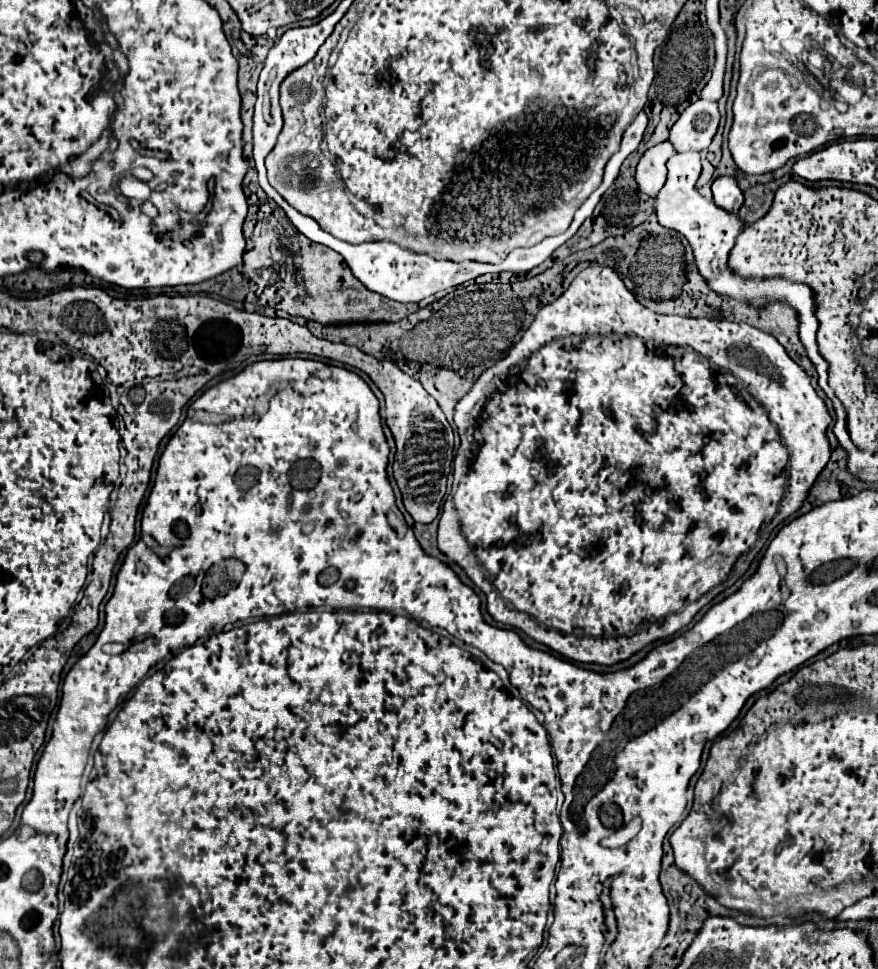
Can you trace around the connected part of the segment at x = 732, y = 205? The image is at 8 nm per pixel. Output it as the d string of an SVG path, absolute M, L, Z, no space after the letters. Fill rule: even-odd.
M721 176L713 182L713 200L717 206L729 212L739 212L743 206L743 194L731 176Z

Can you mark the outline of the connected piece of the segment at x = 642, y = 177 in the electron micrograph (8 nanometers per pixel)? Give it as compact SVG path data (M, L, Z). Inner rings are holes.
M661 142L643 152L643 156L637 164L637 172L635 172L635 180L637 180L637 186L641 192L645 192L651 198L657 196L657 192L663 188L663 184L667 180L665 162L673 154L675 154L675 150L669 142Z

